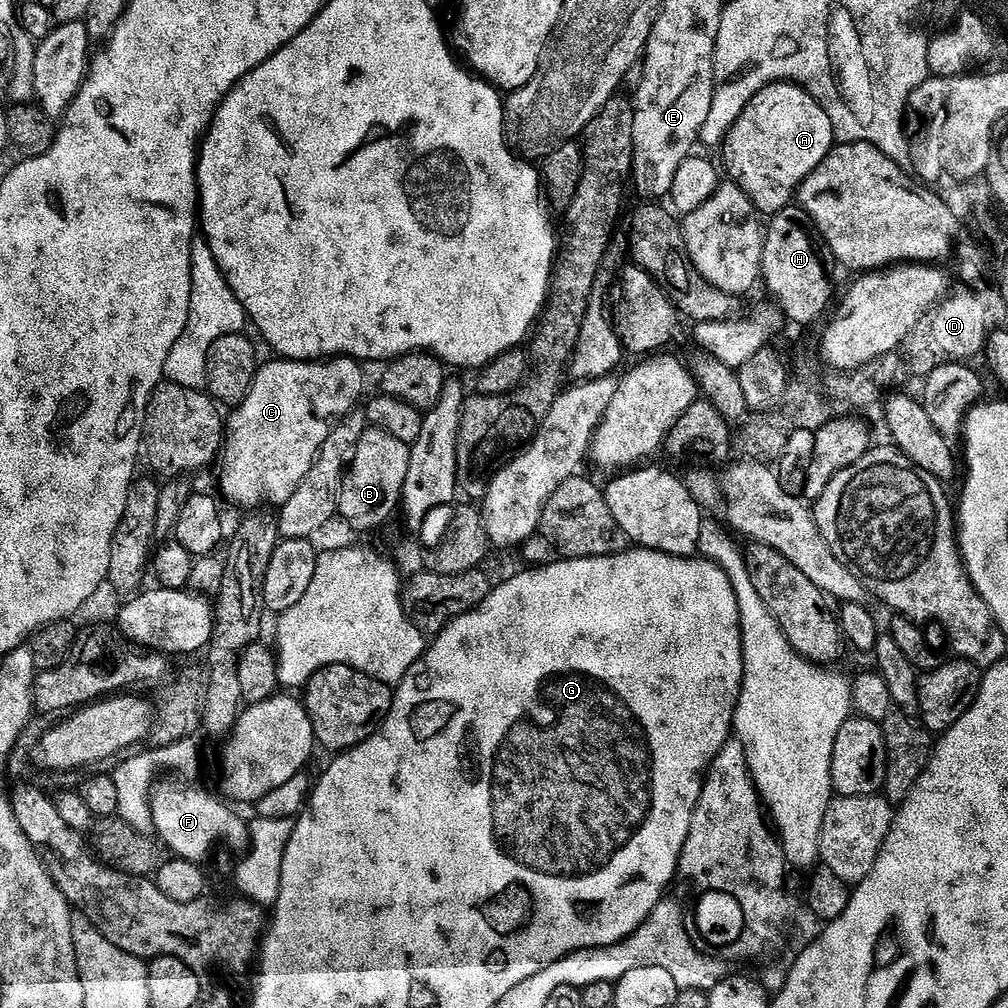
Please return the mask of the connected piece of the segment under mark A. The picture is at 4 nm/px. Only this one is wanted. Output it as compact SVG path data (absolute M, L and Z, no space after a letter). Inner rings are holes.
M791 82L766 86L742 110L738 122L725 136L723 171L737 184L752 203L764 204L768 214L781 212L797 199L808 176L832 153L838 137L826 110L805 88Z

